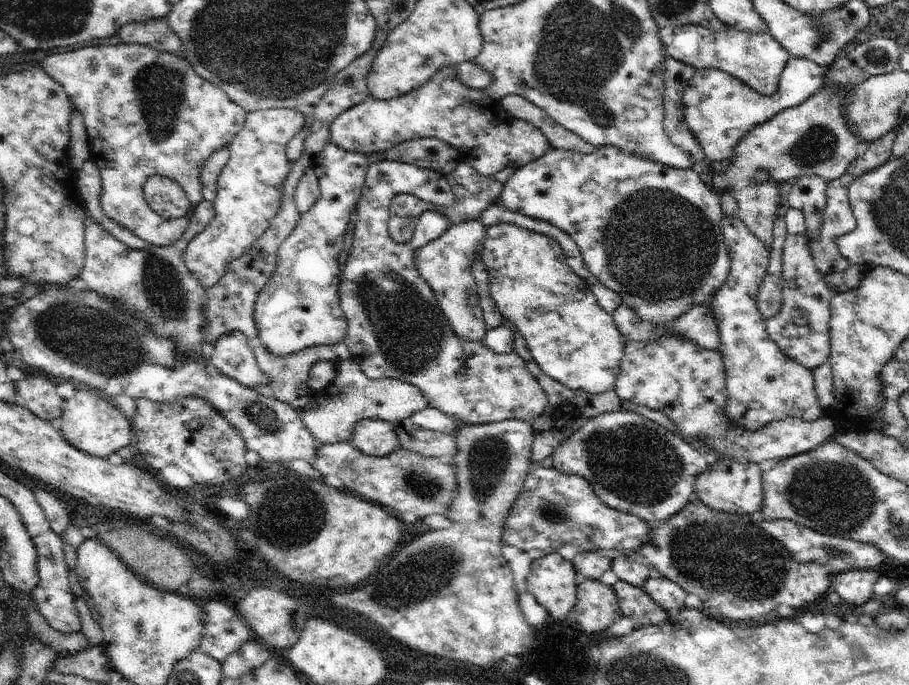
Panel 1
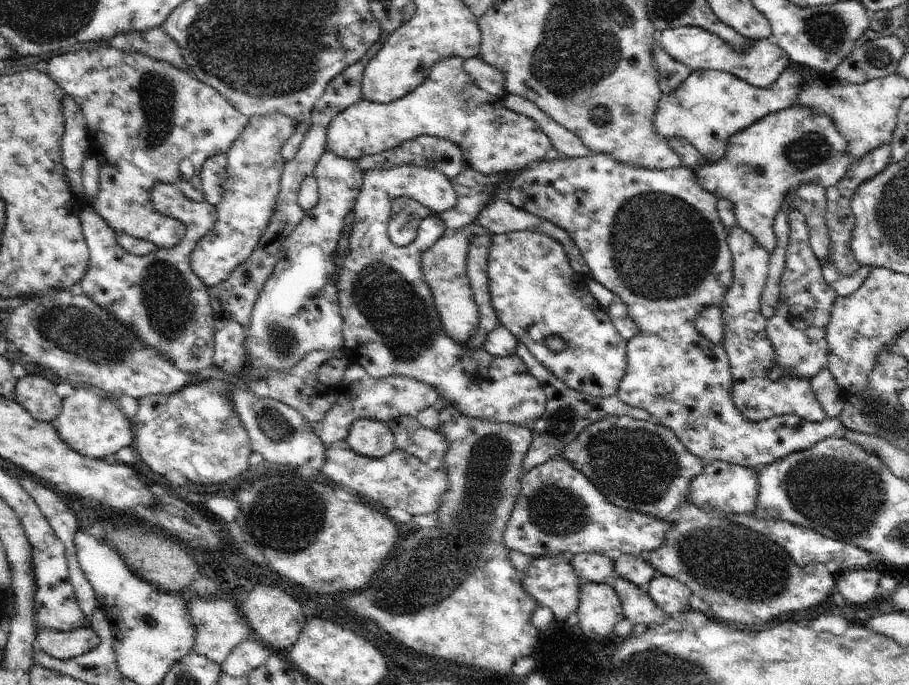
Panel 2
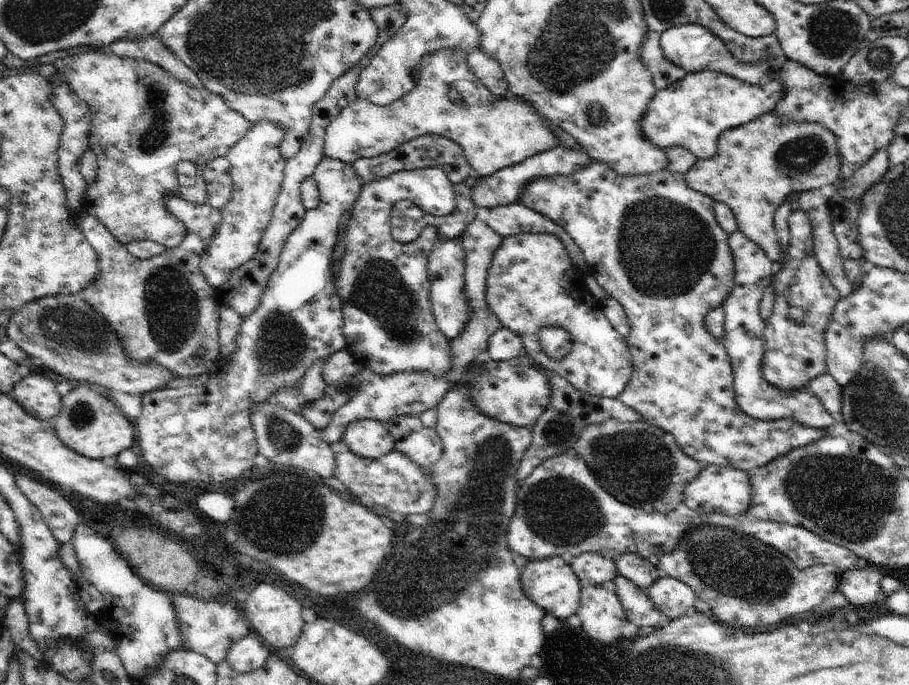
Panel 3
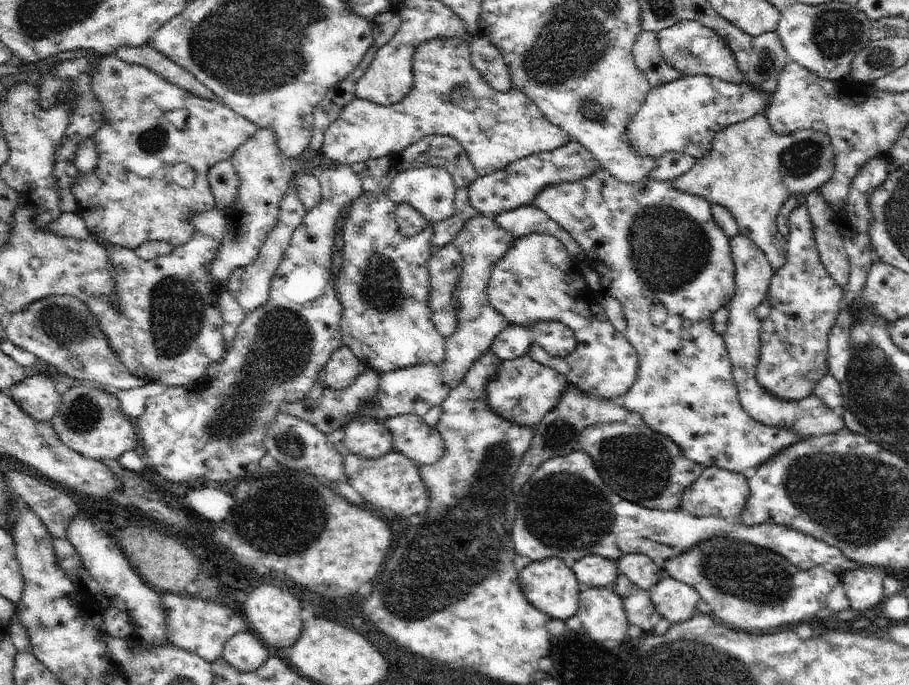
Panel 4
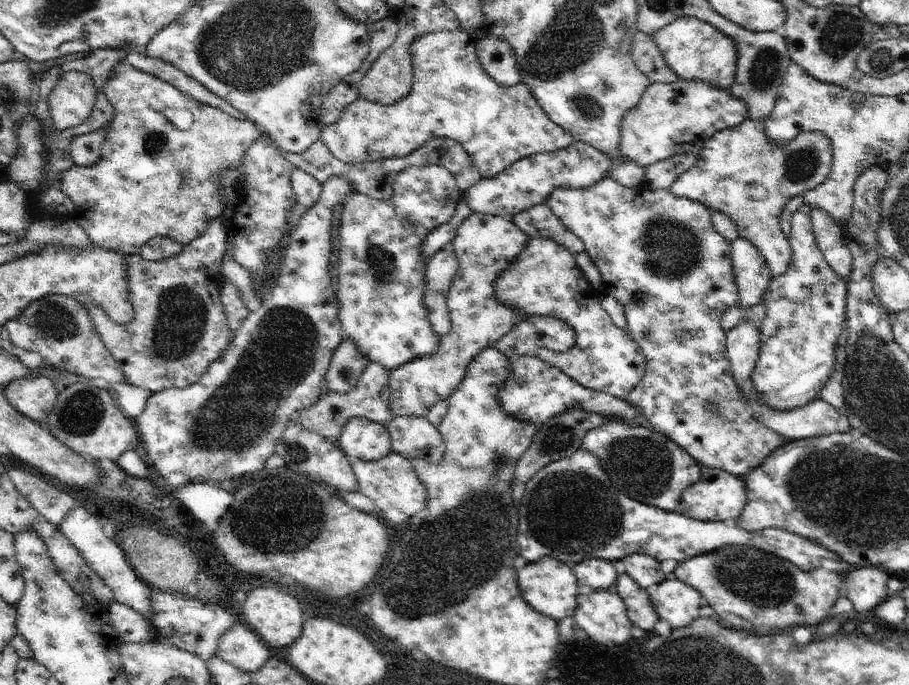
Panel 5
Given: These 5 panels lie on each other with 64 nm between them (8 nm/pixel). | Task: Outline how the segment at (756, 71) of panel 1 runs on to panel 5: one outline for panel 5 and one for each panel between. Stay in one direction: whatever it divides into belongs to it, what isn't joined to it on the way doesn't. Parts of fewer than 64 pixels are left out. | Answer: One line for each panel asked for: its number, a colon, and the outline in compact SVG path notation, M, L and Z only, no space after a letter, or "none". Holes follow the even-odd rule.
2: M685 26L685 28L677 28L677 30L663 30L659 34L659 44L665 50L665 54L669 54L673 60L681 62L683 66L689 66L691 72L699 72L699 70L715 70L715 72L725 72L725 74L733 74L741 80L745 80L747 84L755 86L755 88L767 88L771 86L785 70L785 66L791 62L789 56L773 44L773 40L757 40L755 46L745 54L745 52L733 52L729 44L725 44L719 36L715 36L713 32L705 30L705 28L693 28L693 26Z
3: M683 24L683 26L677 26L677 28L669 28L661 34L659 38L659 44L661 44L661 52L663 56L683 68L687 74L697 74L697 72L715 72L715 74L725 74L725 76L731 76L731 78L737 78L741 82L747 82L747 84L765 84L767 82L767 72L769 72L769 64L759 64L759 66L751 66L751 64L741 64L735 56L731 56L731 52L727 50L727 44L717 36L713 34L711 30L707 30L705 26L701 24Z
4: M677 22L667 30L661 30L655 34L659 42L661 56L669 66L679 70L681 76L705 76L705 78L719 78L727 84L737 84L741 82L741 72L737 68L737 58L733 50L729 48L729 42L721 38L715 30L703 26L701 22Z
5: M675 18L669 26L655 32L653 42L663 54L663 60L683 82L703 82L715 90L729 90L735 80L739 50L731 36L699 18Z

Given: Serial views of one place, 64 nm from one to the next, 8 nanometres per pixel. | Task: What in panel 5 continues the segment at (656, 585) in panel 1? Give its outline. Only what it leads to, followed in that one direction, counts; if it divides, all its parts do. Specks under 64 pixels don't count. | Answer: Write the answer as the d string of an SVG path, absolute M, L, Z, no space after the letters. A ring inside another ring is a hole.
M663 580L649 594L651 604L659 620L667 620L673 630L687 628L697 620L697 610L701 608L701 594L681 580Z

